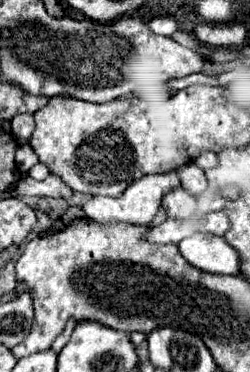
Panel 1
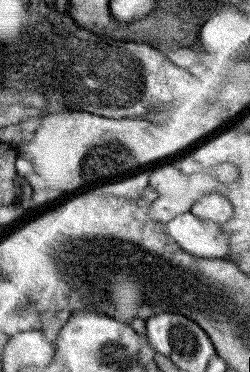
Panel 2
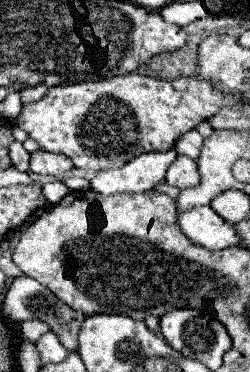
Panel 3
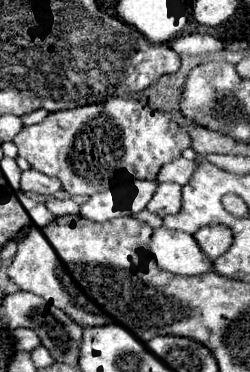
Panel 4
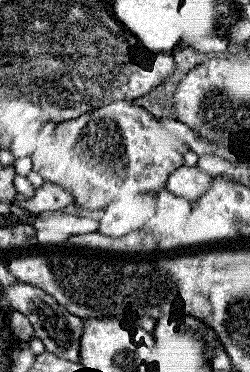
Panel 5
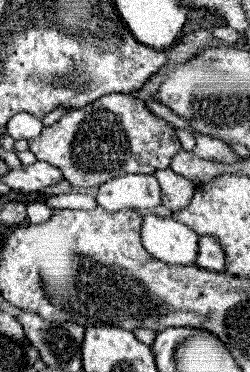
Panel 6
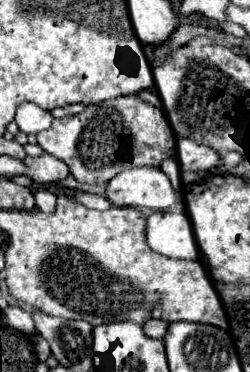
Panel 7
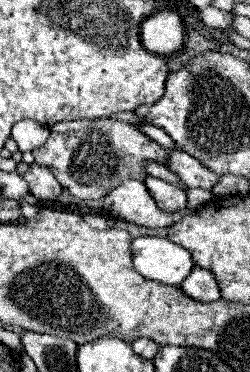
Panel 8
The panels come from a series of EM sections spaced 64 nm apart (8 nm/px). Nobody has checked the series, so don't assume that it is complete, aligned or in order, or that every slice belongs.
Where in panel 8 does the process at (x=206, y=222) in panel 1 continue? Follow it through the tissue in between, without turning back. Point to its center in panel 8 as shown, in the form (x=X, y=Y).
(x=202, y=285)

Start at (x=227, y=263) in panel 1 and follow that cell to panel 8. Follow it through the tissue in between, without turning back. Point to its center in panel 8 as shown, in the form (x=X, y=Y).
(x=156, y=259)

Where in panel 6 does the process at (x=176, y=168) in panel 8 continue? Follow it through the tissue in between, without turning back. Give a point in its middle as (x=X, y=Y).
(x=210, y=149)

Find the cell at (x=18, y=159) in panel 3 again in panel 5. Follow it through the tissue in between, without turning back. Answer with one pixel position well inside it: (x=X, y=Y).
(x=22, y=186)

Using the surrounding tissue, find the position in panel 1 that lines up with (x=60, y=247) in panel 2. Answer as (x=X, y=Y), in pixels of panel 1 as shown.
(x=69, y=270)

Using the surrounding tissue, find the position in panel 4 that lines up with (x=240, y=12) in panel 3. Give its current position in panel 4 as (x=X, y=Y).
(x=237, y=44)

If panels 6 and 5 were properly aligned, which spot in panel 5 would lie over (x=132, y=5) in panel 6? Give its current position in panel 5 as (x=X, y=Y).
(x=136, y=9)

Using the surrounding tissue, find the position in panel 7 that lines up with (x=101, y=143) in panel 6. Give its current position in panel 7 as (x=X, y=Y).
(x=108, y=141)

